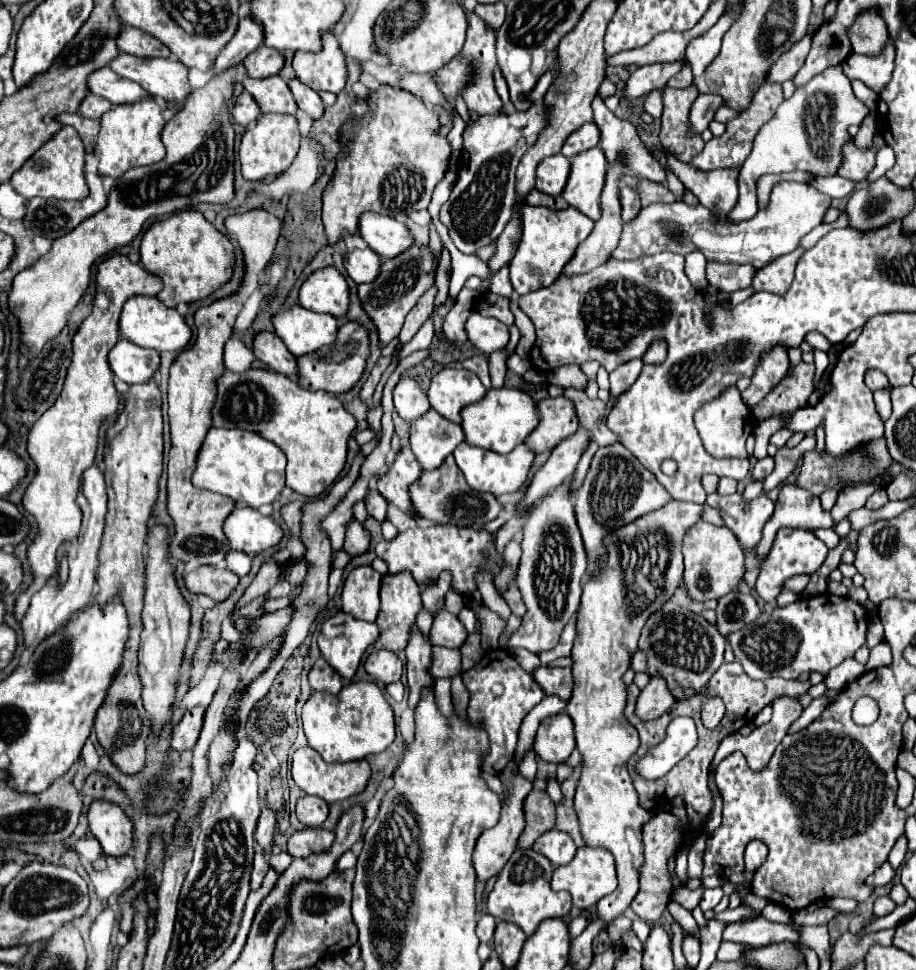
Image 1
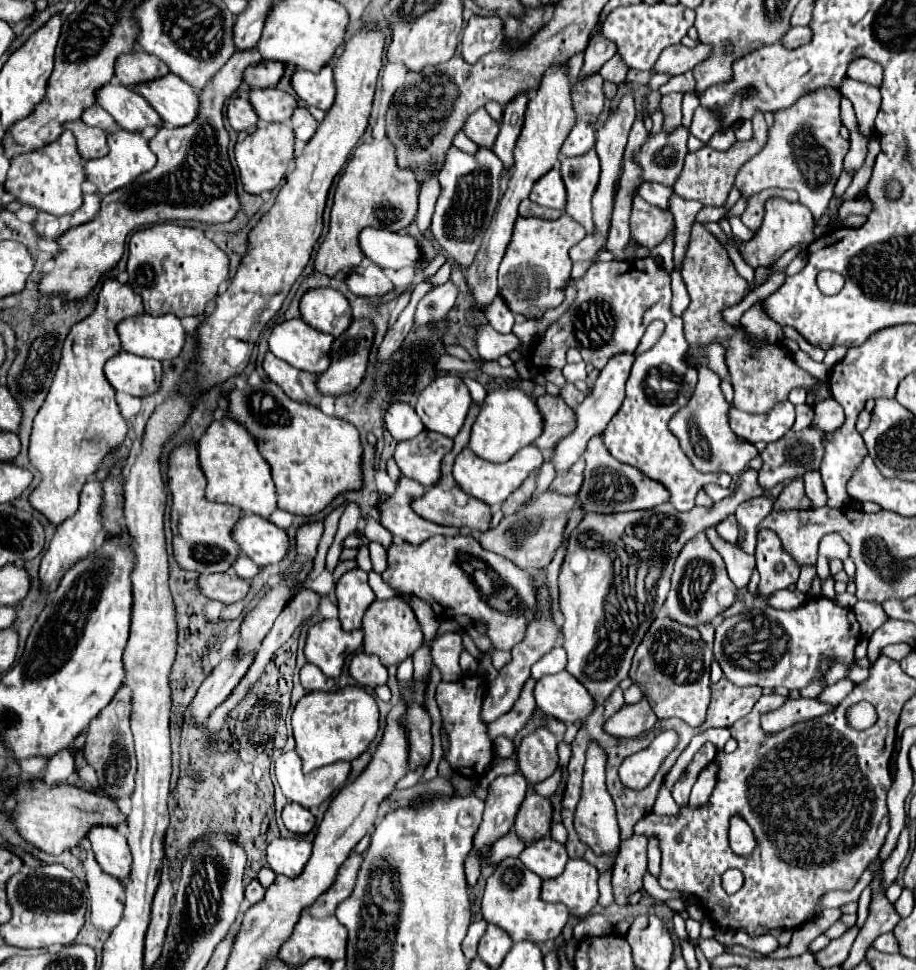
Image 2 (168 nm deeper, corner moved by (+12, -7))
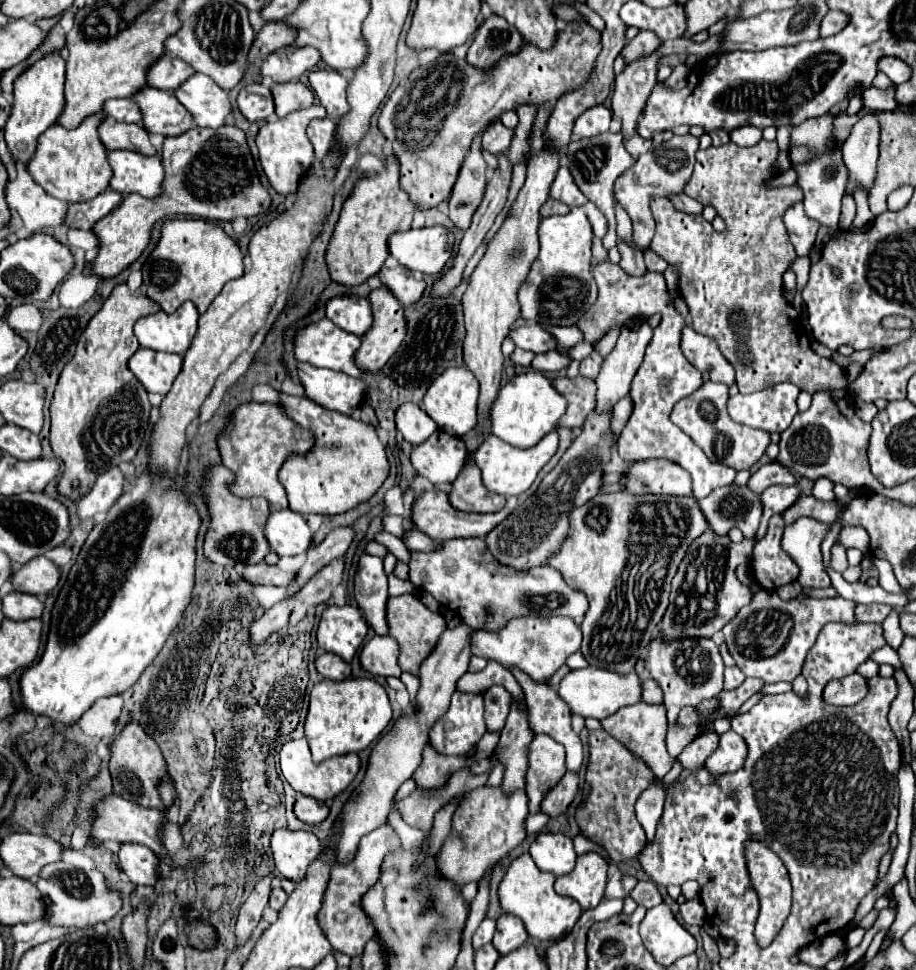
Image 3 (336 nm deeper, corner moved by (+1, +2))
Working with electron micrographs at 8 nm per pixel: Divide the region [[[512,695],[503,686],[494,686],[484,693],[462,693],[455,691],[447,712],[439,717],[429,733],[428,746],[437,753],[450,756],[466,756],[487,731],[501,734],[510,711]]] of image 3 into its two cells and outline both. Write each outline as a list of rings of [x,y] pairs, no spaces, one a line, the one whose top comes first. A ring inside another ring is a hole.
[[[503,686],[491,687],[483,694],[486,729],[501,734],[510,711],[512,695]]]
[[[455,691],[452,695],[451,702],[447,712],[439,717],[429,733],[428,746],[437,750],[437,753],[450,756],[466,756],[478,741],[482,740],[483,735],[487,732],[484,719],[484,694],[479,693],[462,693]]]

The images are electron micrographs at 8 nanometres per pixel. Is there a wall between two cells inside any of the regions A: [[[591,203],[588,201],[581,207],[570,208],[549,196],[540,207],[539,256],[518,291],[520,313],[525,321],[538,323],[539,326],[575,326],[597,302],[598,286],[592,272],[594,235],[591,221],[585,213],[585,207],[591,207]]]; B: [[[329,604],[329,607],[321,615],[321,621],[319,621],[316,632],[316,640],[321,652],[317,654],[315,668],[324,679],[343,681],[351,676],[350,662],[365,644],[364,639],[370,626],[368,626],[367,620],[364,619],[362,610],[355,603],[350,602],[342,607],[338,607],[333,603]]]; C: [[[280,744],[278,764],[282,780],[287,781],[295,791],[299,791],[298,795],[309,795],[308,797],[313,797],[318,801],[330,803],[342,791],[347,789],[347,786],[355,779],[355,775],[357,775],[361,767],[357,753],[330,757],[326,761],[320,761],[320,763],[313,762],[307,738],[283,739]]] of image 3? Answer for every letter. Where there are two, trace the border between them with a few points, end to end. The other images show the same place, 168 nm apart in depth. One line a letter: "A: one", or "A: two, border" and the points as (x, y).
A: two, border (570, 208), (565, 214), (544, 216), (542, 218)
B: two, border (321, 652), (334, 652), (349, 663)
C: one

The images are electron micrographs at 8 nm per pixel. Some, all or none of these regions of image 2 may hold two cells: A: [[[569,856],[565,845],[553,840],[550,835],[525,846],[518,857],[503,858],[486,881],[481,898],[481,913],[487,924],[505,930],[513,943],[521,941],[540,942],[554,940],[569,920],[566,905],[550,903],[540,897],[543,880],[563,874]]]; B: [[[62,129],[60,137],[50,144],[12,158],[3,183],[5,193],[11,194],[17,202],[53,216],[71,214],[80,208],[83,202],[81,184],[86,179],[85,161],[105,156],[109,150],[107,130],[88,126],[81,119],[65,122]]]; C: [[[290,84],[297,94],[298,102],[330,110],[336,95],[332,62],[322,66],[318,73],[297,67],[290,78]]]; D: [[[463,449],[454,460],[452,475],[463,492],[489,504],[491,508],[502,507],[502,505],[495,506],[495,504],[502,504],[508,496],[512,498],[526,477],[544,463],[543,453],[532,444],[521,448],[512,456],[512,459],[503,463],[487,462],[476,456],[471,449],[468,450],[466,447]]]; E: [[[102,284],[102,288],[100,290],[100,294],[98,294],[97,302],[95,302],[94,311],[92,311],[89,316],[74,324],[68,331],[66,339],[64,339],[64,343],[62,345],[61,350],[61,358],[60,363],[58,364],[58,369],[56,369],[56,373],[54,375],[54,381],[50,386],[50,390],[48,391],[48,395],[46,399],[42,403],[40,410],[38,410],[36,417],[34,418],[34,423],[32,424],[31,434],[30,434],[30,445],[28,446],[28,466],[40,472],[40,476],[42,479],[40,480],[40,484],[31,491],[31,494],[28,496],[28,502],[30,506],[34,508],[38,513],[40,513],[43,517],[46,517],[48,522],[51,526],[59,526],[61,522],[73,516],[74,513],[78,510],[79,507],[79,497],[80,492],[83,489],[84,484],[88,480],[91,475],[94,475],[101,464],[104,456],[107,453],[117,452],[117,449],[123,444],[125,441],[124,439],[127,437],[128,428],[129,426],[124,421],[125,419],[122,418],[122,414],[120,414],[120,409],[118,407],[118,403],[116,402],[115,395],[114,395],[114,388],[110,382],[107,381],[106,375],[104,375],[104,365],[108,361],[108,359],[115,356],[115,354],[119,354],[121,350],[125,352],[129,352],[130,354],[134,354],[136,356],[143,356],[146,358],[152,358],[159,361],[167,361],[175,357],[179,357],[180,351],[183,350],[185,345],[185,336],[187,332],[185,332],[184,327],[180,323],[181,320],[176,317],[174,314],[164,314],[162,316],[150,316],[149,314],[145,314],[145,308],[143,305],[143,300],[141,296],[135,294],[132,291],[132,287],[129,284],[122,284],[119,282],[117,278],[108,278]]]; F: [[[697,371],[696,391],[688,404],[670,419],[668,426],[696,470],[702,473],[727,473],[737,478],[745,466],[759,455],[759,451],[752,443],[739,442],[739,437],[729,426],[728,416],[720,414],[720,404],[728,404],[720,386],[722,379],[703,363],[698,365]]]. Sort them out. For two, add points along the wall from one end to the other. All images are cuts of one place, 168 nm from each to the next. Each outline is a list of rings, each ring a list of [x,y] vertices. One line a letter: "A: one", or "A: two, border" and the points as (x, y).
A: two, border (517, 858), (530, 869), (543, 879)
B: two, border (63, 131), (67, 129), (73, 135), (77, 152), (85, 160)
C: one
D: one
E: two, border (144, 313), (124, 317), (115, 326), (121, 349)
F: one

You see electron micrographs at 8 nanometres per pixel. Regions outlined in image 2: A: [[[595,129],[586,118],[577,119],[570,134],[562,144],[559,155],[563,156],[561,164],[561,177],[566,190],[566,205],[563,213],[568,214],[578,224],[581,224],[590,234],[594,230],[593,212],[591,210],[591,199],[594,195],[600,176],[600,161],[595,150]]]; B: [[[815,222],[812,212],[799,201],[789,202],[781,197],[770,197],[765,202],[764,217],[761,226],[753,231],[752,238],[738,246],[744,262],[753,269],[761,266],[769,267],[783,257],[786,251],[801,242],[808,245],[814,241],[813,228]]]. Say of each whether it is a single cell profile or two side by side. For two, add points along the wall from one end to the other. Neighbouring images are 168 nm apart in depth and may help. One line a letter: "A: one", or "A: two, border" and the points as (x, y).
A: two, border (594, 149), (590, 148), (579, 155), (564, 157)
B: one

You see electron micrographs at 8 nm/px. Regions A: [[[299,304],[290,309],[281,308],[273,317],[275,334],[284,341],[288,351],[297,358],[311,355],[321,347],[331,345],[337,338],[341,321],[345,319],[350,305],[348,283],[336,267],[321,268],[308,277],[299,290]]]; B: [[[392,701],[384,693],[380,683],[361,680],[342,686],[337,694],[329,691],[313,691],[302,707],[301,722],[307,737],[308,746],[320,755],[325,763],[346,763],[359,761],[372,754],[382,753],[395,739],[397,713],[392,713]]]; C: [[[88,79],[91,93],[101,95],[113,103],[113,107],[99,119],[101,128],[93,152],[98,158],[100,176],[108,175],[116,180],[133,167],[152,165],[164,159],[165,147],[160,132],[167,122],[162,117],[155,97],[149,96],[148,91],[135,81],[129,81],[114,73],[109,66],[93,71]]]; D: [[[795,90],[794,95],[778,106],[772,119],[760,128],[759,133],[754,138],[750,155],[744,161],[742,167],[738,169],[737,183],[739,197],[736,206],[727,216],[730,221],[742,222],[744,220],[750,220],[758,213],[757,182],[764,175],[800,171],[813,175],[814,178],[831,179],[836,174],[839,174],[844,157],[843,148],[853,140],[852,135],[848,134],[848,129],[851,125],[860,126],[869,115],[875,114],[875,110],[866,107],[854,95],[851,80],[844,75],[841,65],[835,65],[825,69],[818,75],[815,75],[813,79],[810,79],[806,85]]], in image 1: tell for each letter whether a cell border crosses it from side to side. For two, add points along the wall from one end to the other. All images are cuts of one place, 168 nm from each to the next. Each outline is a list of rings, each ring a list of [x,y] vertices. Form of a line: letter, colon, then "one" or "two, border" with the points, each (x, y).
A: two, border (298, 304), (316, 312), (332, 315), (339, 320)
B: one
C: two, border (148, 95), (146, 98), (132, 104), (113, 105)
D: one

